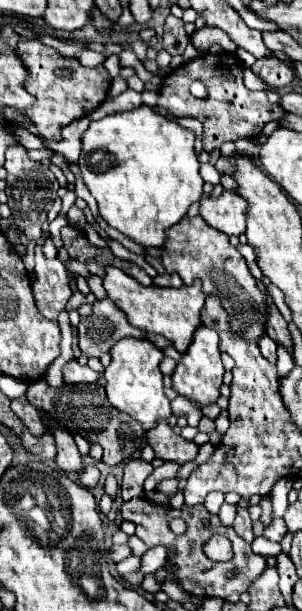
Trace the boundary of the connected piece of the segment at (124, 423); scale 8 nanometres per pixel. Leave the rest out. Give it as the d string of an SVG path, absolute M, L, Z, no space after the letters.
M36 380L34 384L28 384L26 398L38 408L50 414L54 420L58 420L64 428L70 428L70 432L84 436L90 442L96 442L104 448L104 464L116 466L120 462L130 460L144 442L144 430L140 424L130 418L124 412L118 412L114 406L110 406L104 388L96 384L64 384L62 388L50 388L46 380Z

